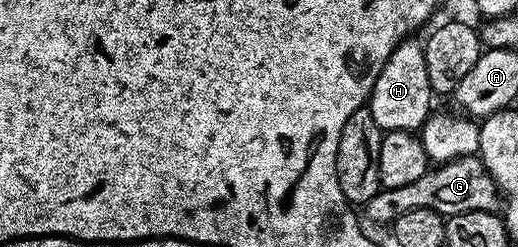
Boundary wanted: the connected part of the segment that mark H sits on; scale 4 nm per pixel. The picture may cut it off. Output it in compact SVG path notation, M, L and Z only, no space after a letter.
M408 37L399 42L396 49L393 50L392 56L389 57L384 68L376 78L376 84L367 101L367 109L372 112L372 118L376 121L378 127L383 132L409 130L411 132L421 129L433 111L432 100L434 93L428 80L427 61L424 58L425 47L423 43L415 37Z

